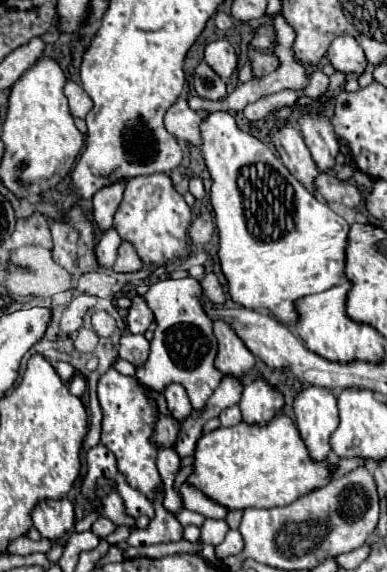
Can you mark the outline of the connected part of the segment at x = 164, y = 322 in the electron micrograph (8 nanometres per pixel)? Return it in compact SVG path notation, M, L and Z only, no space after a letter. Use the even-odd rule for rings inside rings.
M214 273L204 275L204 279L198 283L192 277L186 279L164 279L154 283L148 293L144 295L148 307L152 309L156 317L156 331L154 339L150 345L150 357L144 367L136 369L136 377L162 392L162 387L170 383L180 383L186 387L188 397L192 401L194 409L202 409L208 397L212 395L212 389L218 387L222 373L214 367L214 357L216 357L216 339L212 333L212 321L206 317L202 309L202 291L204 297L214 304L215 307L224 307L224 291ZM202 285L202 287L200 287Z

